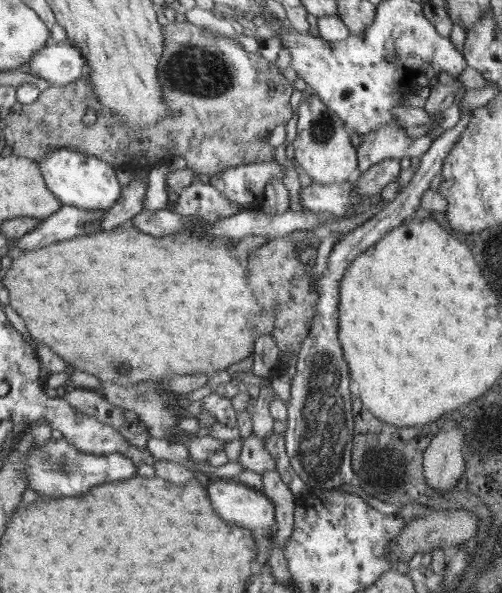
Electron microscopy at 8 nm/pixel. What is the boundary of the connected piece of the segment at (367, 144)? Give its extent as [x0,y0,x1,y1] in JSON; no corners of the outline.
[358,126,433,174]

